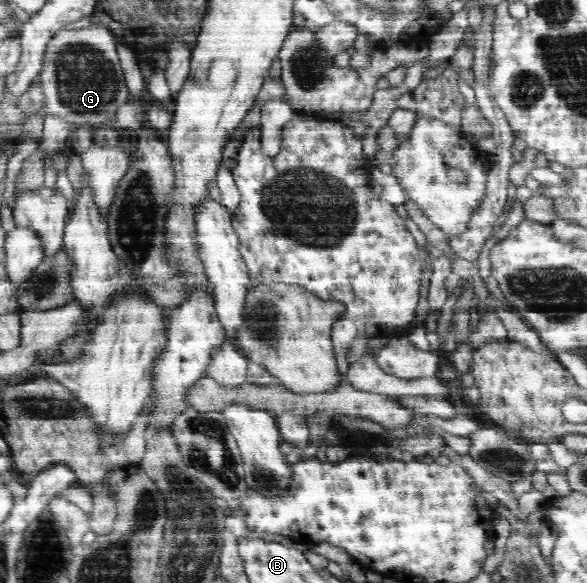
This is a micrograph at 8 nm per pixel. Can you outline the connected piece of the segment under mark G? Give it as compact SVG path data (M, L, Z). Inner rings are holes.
M83 27L82 29L58 30L45 47L43 70L39 75L45 97L43 113L65 120L73 125L89 124L101 126L115 119L117 111L132 98L125 82L125 75L117 56L117 44L114 35L105 27Z

